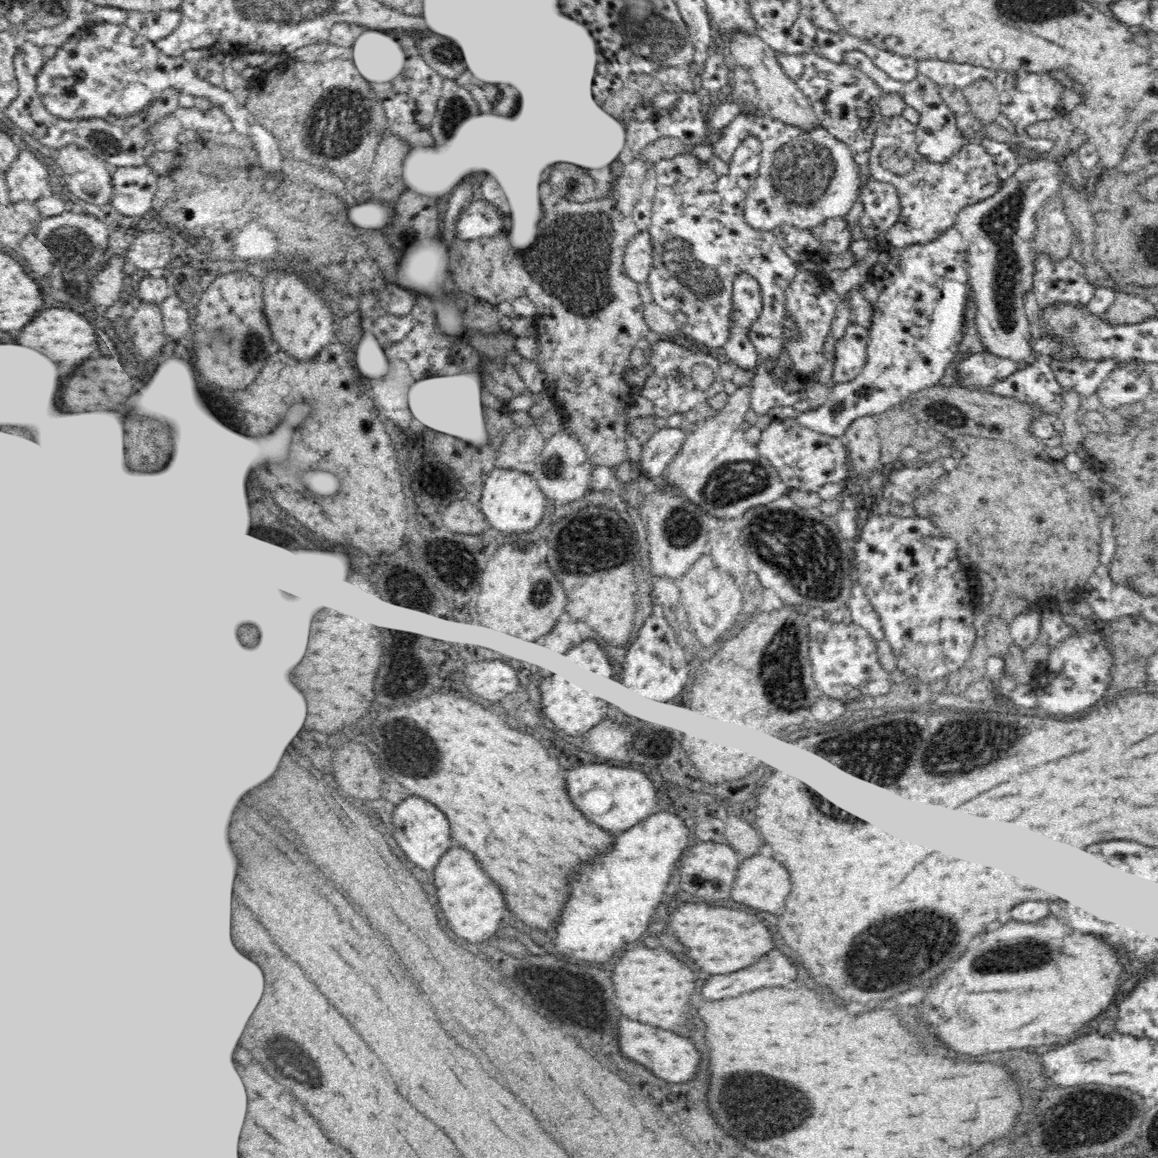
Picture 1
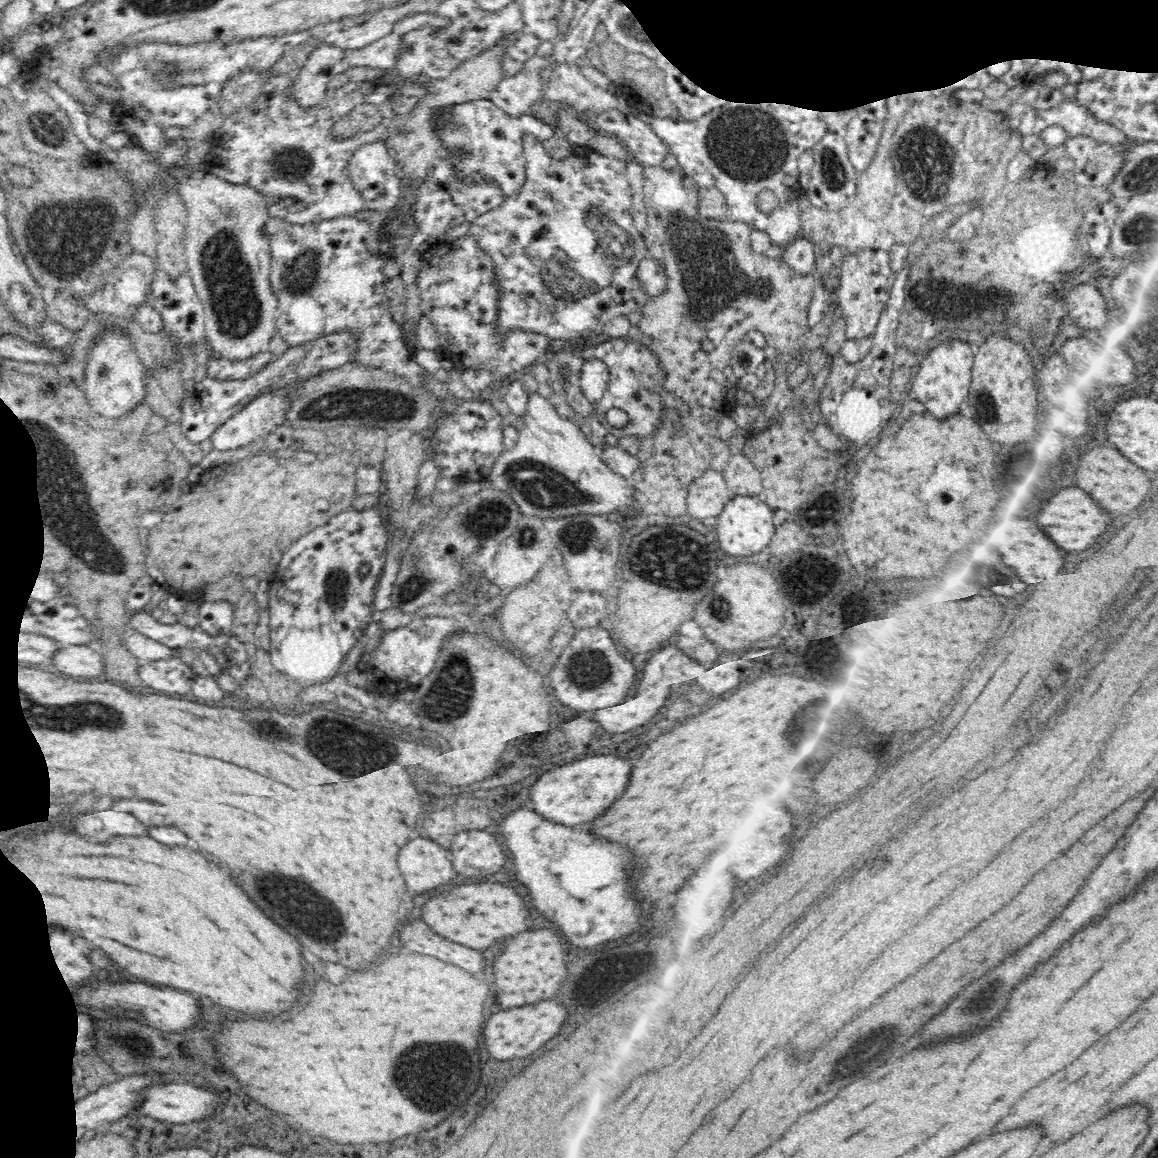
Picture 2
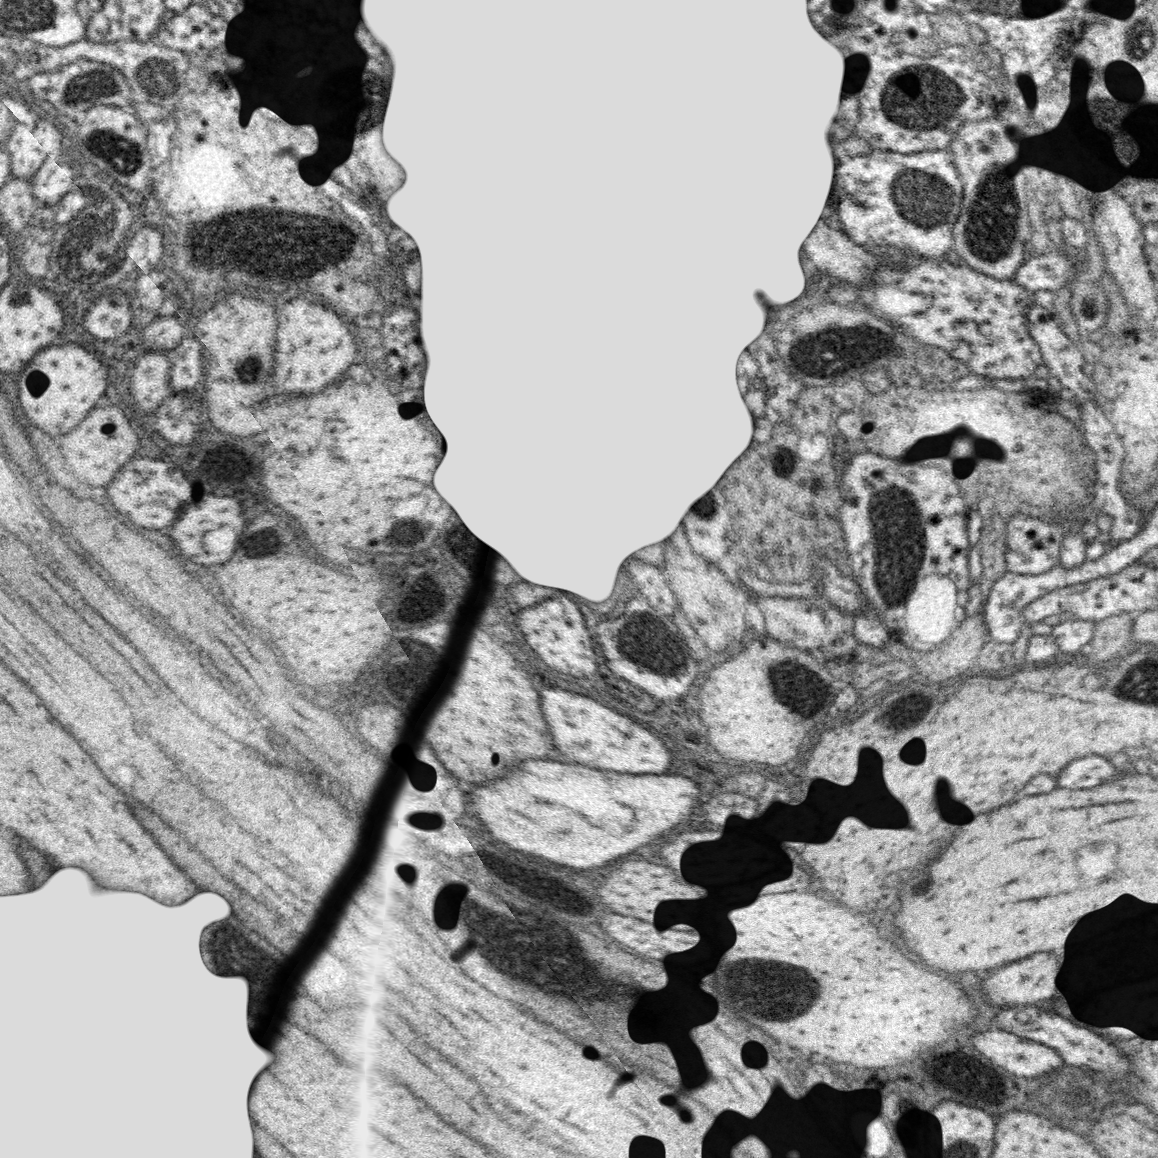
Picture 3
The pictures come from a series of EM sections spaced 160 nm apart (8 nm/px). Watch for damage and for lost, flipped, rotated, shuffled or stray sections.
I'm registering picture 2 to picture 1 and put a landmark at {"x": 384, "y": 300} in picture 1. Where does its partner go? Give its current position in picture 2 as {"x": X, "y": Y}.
{"x": 871, "y": 340}

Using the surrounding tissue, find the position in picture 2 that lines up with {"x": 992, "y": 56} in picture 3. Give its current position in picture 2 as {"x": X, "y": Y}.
{"x": 197, "y": 136}

